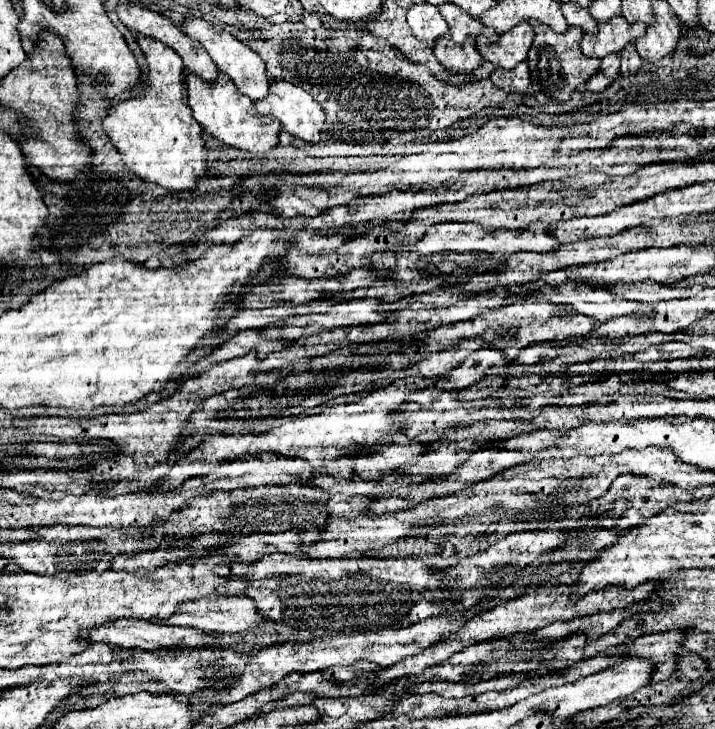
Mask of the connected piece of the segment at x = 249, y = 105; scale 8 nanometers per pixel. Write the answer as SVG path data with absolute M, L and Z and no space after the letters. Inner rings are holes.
M189 73L185 83L187 83L189 107L193 111L193 117L217 141L221 141L221 143L225 143L229 147L241 149L241 151L255 153L255 155L267 153L273 147L277 147L277 135L279 135L281 125L271 117L259 115L255 111L255 107L253 107L253 101L249 97L241 95L227 75L219 73L219 77L213 83L209 83L209 81L203 81L201 77Z

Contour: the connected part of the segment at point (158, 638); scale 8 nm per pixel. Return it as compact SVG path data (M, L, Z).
M117 619L111 623L105 623L101 627L95 627L87 635L89 641L93 643L109 643L125 649L145 649L145 651L155 651L161 647L197 647L197 645L215 645L213 637L203 635L203 631L193 629L193 627L165 627L159 623L151 621L141 621L141 619Z

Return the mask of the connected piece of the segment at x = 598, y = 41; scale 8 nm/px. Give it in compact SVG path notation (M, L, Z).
M617 15L611 21L599 23L597 35L585 33L579 45L581 45L583 55L603 59L609 53L621 53L621 49L627 43L635 41L637 37L641 37L645 33L645 27L647 25L641 21L629 23L623 15Z

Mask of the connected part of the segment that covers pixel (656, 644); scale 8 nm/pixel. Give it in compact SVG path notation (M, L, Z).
M669 631L665 635L643 635L635 641L617 645L615 649L607 649L603 655L647 659L653 665L651 683L659 683L669 679L675 671L677 651L681 649L677 647L677 643L681 643L681 635L677 635L677 631Z

